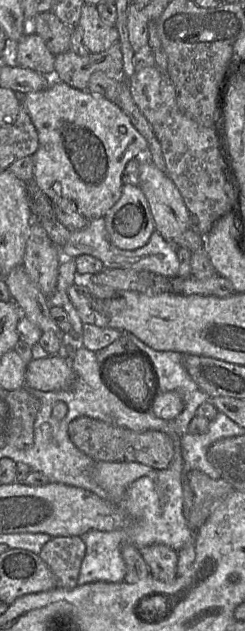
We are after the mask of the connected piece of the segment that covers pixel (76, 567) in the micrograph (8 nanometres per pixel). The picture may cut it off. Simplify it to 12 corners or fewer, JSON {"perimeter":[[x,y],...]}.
{"perimeter":[[53,537],[39,557],[58,587],[77,586],[86,545]]}

